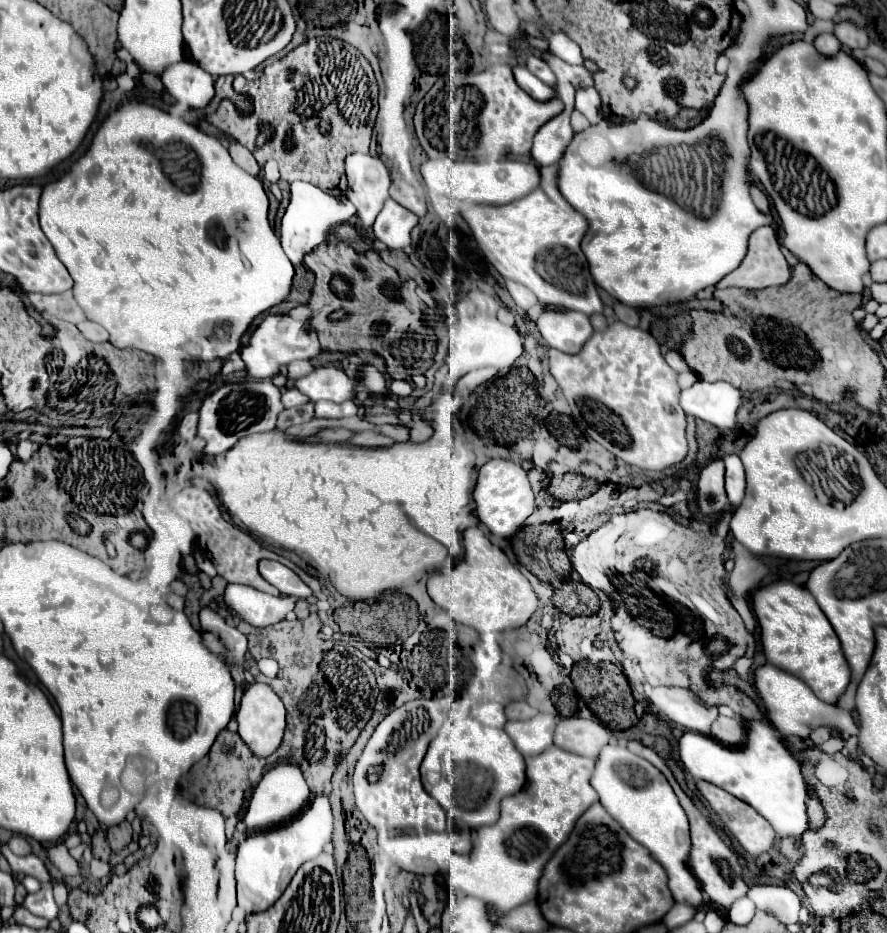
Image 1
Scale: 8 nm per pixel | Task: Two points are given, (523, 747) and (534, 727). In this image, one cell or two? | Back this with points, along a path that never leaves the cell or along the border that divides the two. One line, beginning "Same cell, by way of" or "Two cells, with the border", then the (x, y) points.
Same cell, by way of (537, 742)

